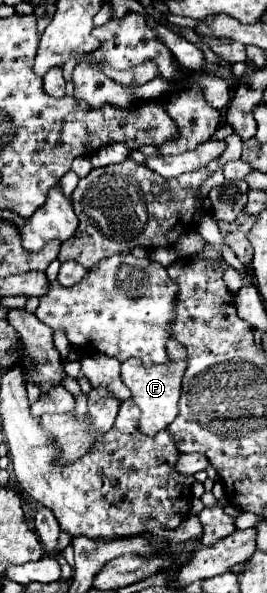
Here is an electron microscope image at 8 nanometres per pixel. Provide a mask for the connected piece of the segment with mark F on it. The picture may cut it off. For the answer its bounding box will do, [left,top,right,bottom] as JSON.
[121,339,185,435]

